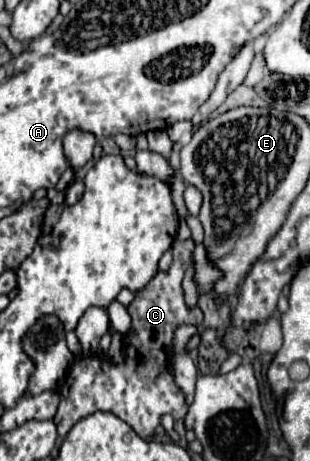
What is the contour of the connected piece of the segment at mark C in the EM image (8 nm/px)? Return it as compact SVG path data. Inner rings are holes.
M175 240L173 242L173 264L166 272L158 271L145 288L135 292L133 302L127 306L131 314L131 332L125 334L127 348L125 358L119 364L113 364L109 358L95 354L95 356L81 356L75 360L67 376L59 382L57 394L61 398L59 410L53 418L61 442L67 432L77 424L81 418L103 410L113 412L121 420L125 420L143 440L151 440L155 428L161 424L163 414L171 414L175 420L185 416L183 412L183 392L175 384L173 374L169 370L167 354L173 354L173 332L181 324L201 324L203 312L199 306L189 308L183 300L181 280L185 270L191 264L193 254L193 240ZM135 346L141 346L141 354Z

